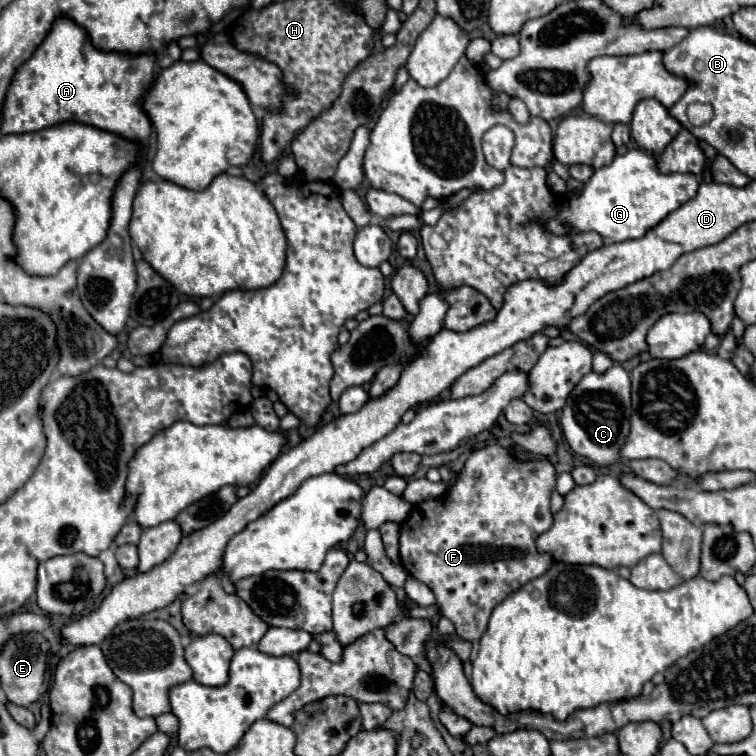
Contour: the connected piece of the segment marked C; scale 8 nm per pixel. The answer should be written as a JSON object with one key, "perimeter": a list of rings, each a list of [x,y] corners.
{"perimeter":[[[613,364],[607,372],[589,372],[569,394],[563,412],[561,428],[567,444],[579,456],[589,458],[599,466],[611,466],[623,462],[621,448],[629,436],[629,412],[631,412],[631,380],[621,364]]]}

